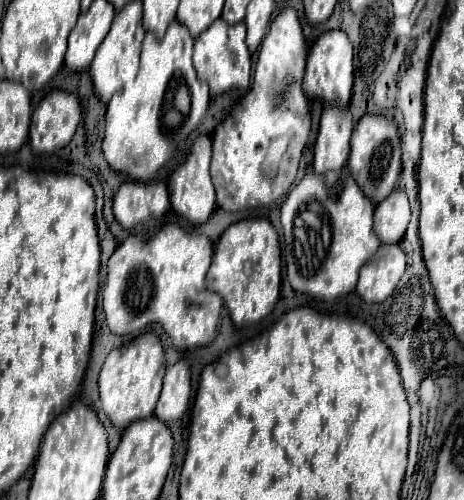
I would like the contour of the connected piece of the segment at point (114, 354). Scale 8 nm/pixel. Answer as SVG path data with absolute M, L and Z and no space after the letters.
M148 332L136 338L134 342L122 348L116 348L108 354L100 372L100 380L98 380L100 402L102 402L104 414L120 432L124 432L128 424L132 424L134 420L150 418L154 414L160 388L162 388L164 366L166 366L164 348L154 332Z

